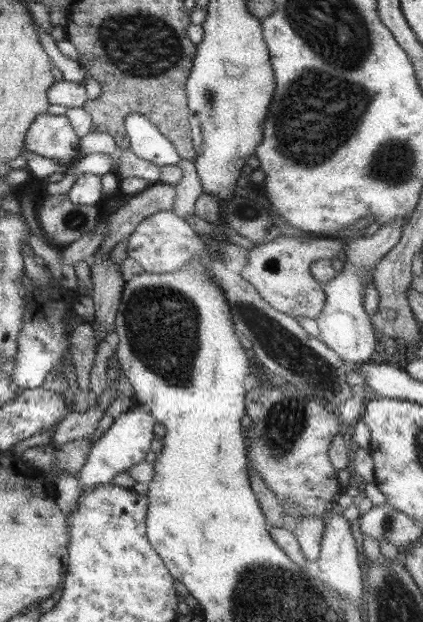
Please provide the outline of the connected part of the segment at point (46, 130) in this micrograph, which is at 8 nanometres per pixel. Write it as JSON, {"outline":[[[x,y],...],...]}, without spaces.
{"outline":[[[40,114],[25,136],[25,147],[44,159],[74,165],[81,158],[81,138],[65,116]]]}

